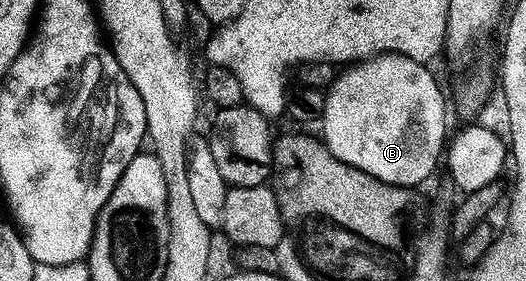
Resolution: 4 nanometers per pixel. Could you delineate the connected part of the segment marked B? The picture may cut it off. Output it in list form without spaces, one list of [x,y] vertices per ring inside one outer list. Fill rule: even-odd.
[[[373,55],[370,59],[360,59],[357,63],[344,66],[336,74],[331,87],[325,91],[325,109],[321,120],[321,128],[323,127],[321,138],[333,153],[333,157],[337,157],[337,161],[341,161],[345,165],[353,165],[357,169],[393,185],[418,188],[430,180],[435,175],[433,174],[435,166],[438,163],[440,166],[441,160],[444,158],[445,144],[449,139],[449,131],[447,135],[447,103],[449,107],[449,99],[443,96],[443,91],[439,88],[439,83],[435,80],[435,75],[430,71],[431,69],[428,64],[418,63],[404,55]]]

